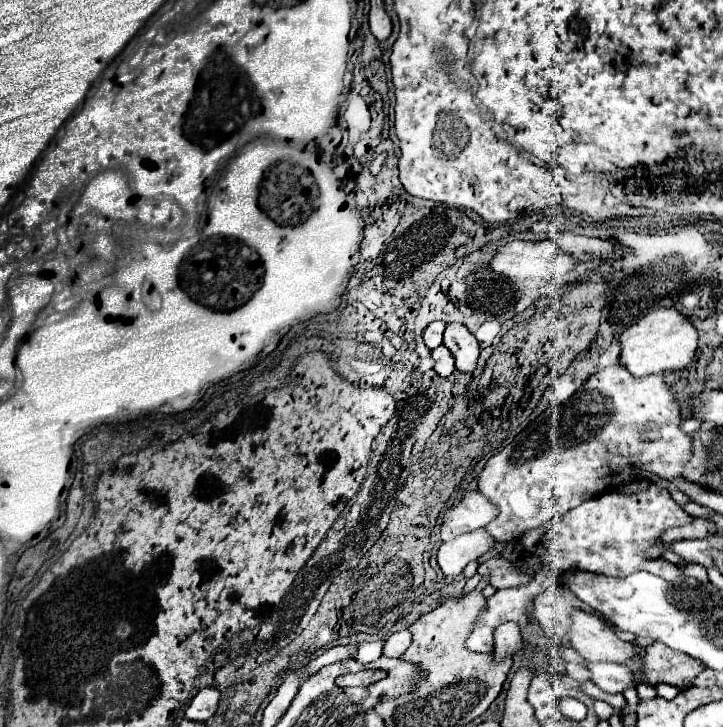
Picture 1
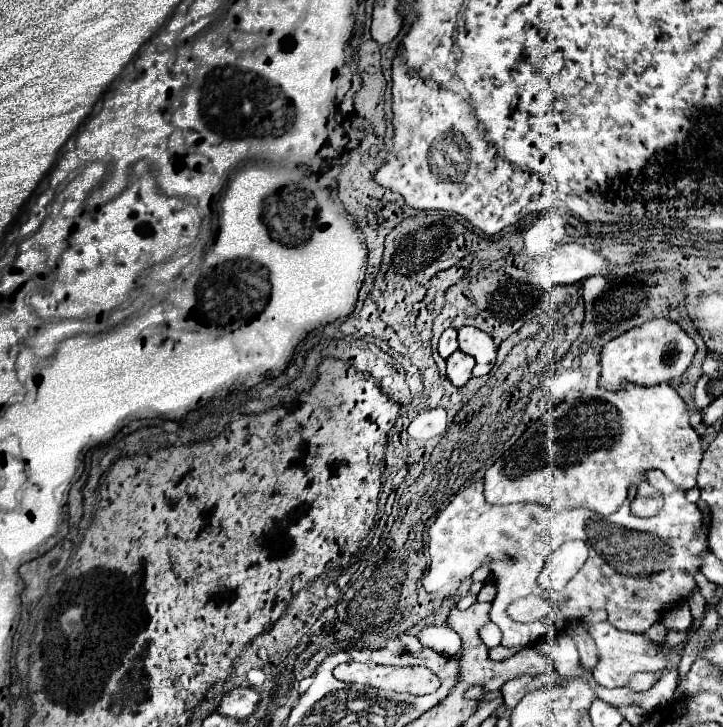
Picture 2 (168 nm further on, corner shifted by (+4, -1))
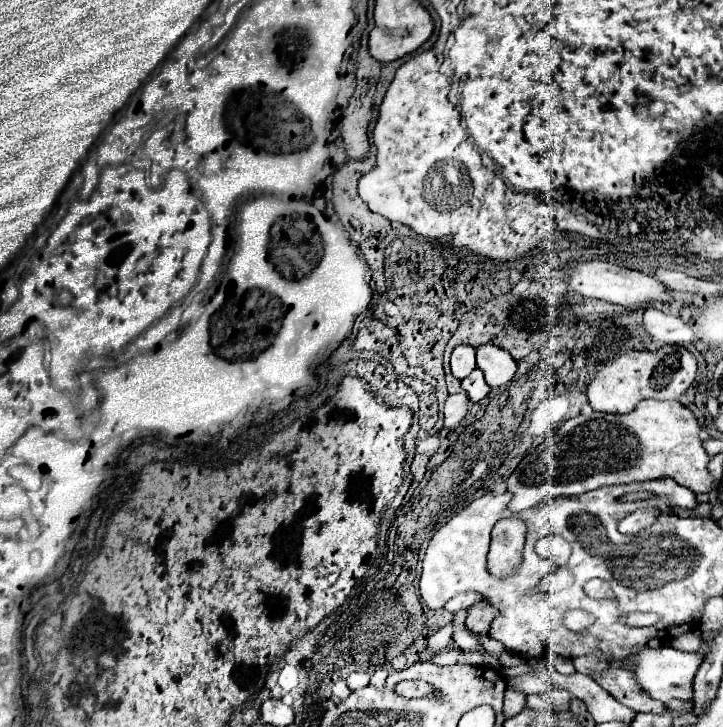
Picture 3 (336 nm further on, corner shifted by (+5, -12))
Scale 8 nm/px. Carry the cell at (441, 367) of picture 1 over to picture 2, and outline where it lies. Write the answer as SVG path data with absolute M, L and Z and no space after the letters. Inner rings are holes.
M457 351L453 357L445 359L445 367L447 367L447 379L455 385L455 387L463 387L469 377L471 377L471 369L475 365L475 359Z

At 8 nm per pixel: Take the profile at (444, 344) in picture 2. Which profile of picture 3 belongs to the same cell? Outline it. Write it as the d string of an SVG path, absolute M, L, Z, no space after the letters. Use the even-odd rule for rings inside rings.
M456 346L452 352L452 374L456 378L466 378L476 368L476 348L474 346Z

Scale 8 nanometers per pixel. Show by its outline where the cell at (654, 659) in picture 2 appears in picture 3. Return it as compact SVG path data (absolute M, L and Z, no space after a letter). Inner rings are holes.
M648 646L640 648L638 652L630 654L628 664L634 670L634 678L642 686L642 690L662 702L668 702L672 698L678 700L692 700L694 698L694 676L700 668L700 662L704 662L704 656L698 652L682 652L672 646L660 646L658 650L652 650Z

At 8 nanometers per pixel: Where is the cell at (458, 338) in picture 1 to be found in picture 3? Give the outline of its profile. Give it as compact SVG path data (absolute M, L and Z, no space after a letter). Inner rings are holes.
M484 344L476 348L476 364L484 372L488 386L502 388L508 386L516 378L518 364L516 360L502 348Z

